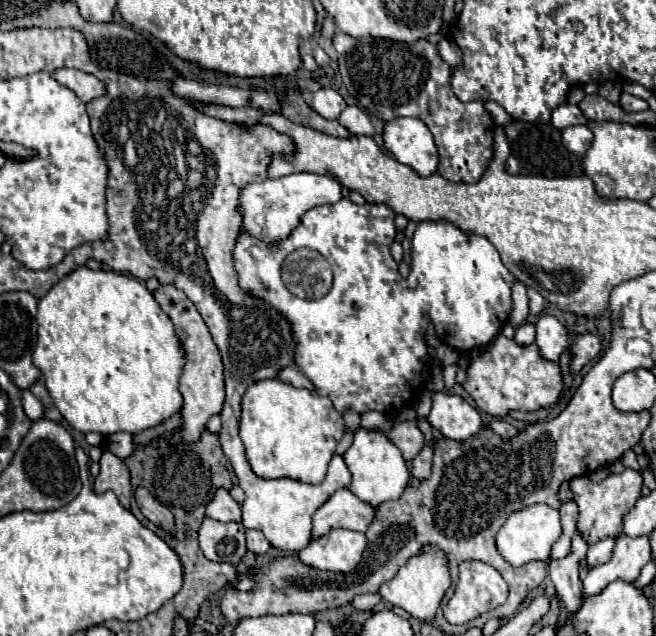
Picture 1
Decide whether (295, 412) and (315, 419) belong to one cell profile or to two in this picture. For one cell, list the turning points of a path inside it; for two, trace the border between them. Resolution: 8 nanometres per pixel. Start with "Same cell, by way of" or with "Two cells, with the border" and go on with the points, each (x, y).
Same cell, by way of (305, 415)

